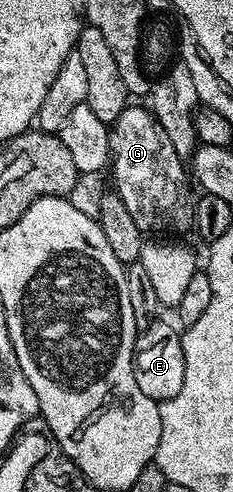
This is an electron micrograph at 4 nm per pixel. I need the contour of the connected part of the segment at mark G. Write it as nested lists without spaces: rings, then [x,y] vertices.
[[[130,105],[119,113],[109,129],[109,150],[115,193],[143,233],[181,237],[184,231],[194,230],[195,195],[189,192],[186,164],[176,155],[170,138],[148,106]]]

